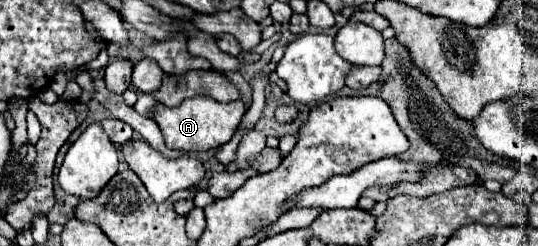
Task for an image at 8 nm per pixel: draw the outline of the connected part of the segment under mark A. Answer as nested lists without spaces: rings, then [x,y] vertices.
[[[196,96],[196,98],[184,100],[180,106],[174,106],[174,108],[168,108],[162,104],[154,106],[152,118],[158,122],[168,148],[184,150],[184,152],[200,152],[200,150],[216,150],[222,144],[226,144],[238,130],[238,124],[244,112],[246,108],[242,100],[222,104],[208,96]]]

